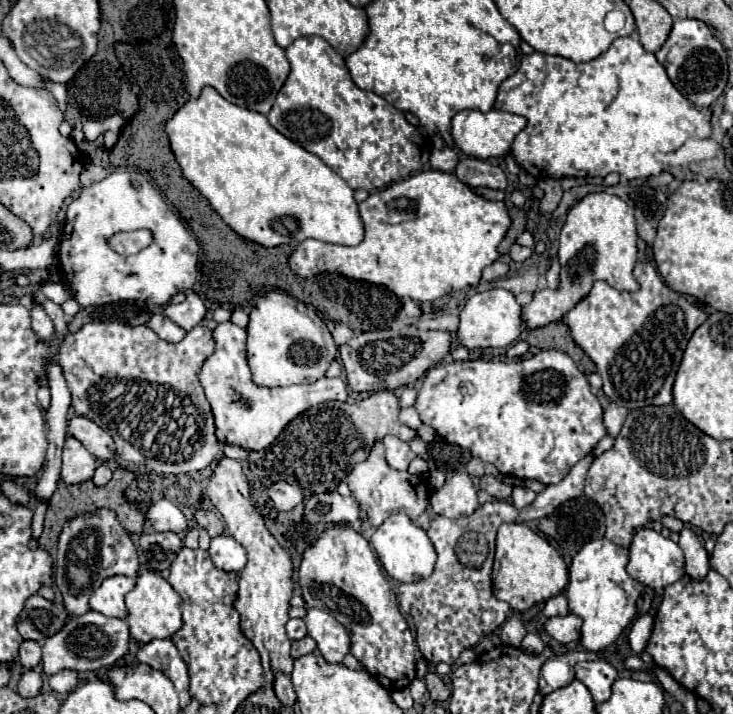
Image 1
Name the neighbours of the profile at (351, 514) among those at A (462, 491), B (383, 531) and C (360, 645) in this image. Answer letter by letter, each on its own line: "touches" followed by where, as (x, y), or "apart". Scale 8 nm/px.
A: apart
B: apart
C: touches (344, 525)

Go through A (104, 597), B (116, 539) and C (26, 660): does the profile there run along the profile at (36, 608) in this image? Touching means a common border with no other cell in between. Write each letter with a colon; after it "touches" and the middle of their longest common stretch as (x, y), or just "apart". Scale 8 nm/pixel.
A: apart
B: touches (65, 610)
C: touches (33, 640)

